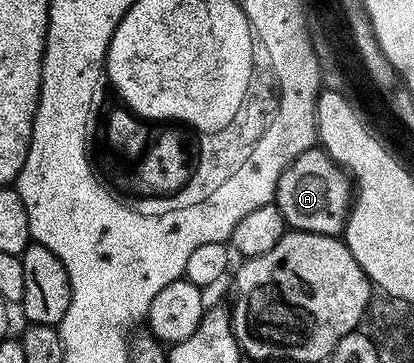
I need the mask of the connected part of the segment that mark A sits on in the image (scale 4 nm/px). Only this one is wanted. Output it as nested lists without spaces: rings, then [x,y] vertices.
[[[314,146],[308,148],[303,154],[299,154],[289,166],[281,171],[281,177],[277,183],[275,203],[290,229],[299,232],[314,232],[324,236],[340,237],[345,231],[345,221],[349,218],[351,180],[342,169],[334,164],[333,159],[326,154],[324,148]]]

